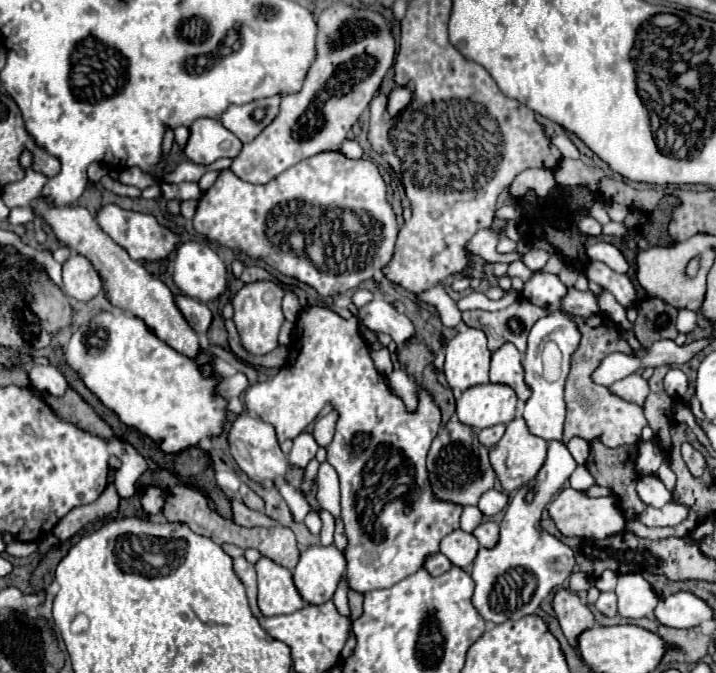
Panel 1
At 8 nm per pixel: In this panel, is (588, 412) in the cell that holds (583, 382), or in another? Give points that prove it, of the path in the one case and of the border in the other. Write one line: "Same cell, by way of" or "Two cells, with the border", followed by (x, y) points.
Same cell, by way of (591, 397)

